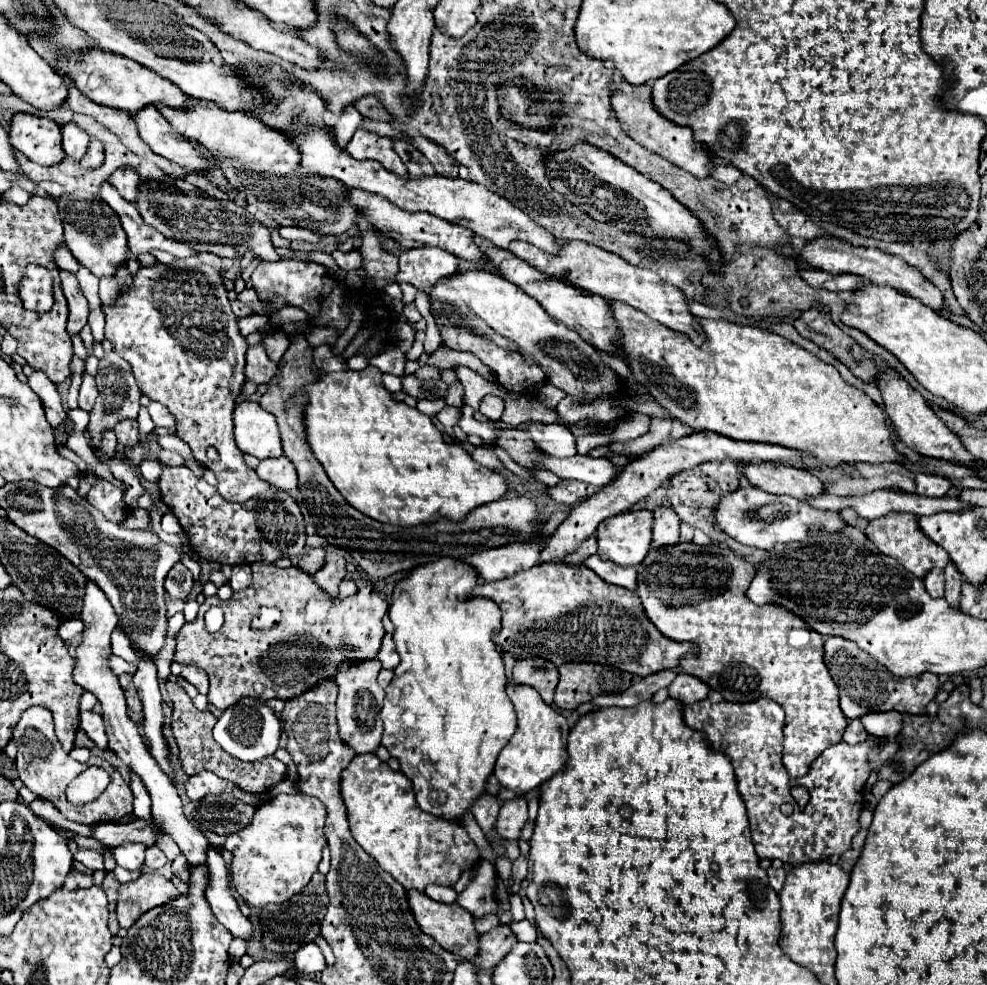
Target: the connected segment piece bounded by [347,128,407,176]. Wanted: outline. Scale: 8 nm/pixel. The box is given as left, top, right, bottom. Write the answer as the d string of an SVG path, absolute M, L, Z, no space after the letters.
M357 128L353 138L347 144L347 152L357 158L357 160L377 160L381 162L387 170L407 176L407 168L401 162L401 158L393 150L393 140L381 138L379 134L367 130L367 128Z

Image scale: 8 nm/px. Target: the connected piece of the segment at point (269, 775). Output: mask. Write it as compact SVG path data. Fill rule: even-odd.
M167 682L165 688L167 688L169 698L173 702L171 726L173 726L175 740L179 744L179 760L183 762L185 774L195 776L201 770L209 770L209 772L215 772L219 778L231 780L239 788L243 788L247 792L255 792L255 794L261 794L261 792L269 790L271 786L275 786L277 782L281 782L285 778L287 768L275 756L267 756L267 758L261 758L257 762L241 762L241 760L229 756L211 736L211 730L213 730L213 726L217 722L217 716L213 712L209 712L209 710L197 710L193 700L187 696L187 692L181 686L177 686L173 682Z

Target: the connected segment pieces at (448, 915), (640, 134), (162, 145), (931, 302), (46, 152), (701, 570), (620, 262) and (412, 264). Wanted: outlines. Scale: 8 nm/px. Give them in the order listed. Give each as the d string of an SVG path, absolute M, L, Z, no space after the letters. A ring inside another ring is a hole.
M409 890L409 904L411 910L417 918L417 924L421 926L421 930L429 936L433 936L443 948L447 948L449 952L457 954L459 958L465 960L473 960L479 952L479 934L475 930L475 918L461 908L459 904L437 904L433 900L429 900L429 896L425 896L423 892L417 890Z
M621 82L621 88L613 90L613 110L617 112L617 118L621 122L621 128L639 144L643 144L647 150L657 152L659 156L667 158L671 164L685 168L687 172L691 172L697 178L707 178L713 172L713 162L711 162L711 152L697 144L693 140L693 130L689 126L677 126L671 120L665 120L665 116L661 116L655 108L653 108L653 100L651 100L651 86L649 84L631 84L629 82Z
M153 104L149 108L141 108L137 116L131 116L131 120L139 128L139 138L159 156L179 164L185 174L205 170L203 156L191 146L185 136L181 136L159 112Z
M819 238L819 240L813 240L813 242L807 242L801 250L793 248L791 246L791 254L793 256L801 256L803 260L807 260L811 266L819 268L819 270L825 270L825 272L831 272L831 274L859 274L861 278L865 278L867 282L871 284L887 284L887 286L893 286L913 298L919 298L923 304L927 304L929 308L933 310L943 310L943 294L931 284L927 282L921 272L909 264L905 264L901 258L897 256L889 256L877 248L855 248L851 246L849 242L843 242L843 240L837 240L837 238Z
M17 112L9 124L9 144L37 164L53 166L65 158L61 148L61 126L35 114Z
M687 542L687 544L673 544L673 546L669 546L669 548L653 548L653 550L649 552L649 556L647 556L635 570L637 570L637 596L641 598L643 608L645 608L647 616L649 616L649 620L651 620L667 638L677 640L677 642L689 640L689 642L695 644L695 652L689 654L689 656L685 656L685 658L681 660L683 672L701 678L711 690L719 692L719 694L721 694L725 700L729 700L729 702L749 702L749 700L755 700L755 698L769 698L769 700L775 700L775 702L779 702L779 704L783 706L785 716L787 716L787 718L785 718L785 728L783 728L783 732L785 732L785 740L783 740L783 766L787 768L787 774L789 774L791 778L801 778L801 776L805 776L805 774L809 772L811 762L813 762L825 748L829 748L829 746L841 742L841 736L843 736L843 732L845 732L845 728L847 728L847 720L845 720L845 716L843 716L843 712L841 712L841 708L839 708L839 692L837 692L837 686L835 686L833 678L829 676L829 670L827 670L827 666L825 666L825 662L823 662L823 636L817 634L817 632L813 632L813 630L805 624L805 620L793 616L793 612L781 608L779 604L757 606L757 604L753 604L753 602L745 596L745 590L749 588L749 584L751 584L751 580L753 580L753 572L755 572L755 566L753 566L751 562L747 562L745 558L735 556L735 552L733 552L731 548L719 548L719 546L715 546L715 544L697 546L697 544L693 544L693 542ZM655 590L715 590L715 596L705 598L705 600L701 600L701 602L697 602L697 604L671 606L671 604L665 604L665 602L657 596Z
M513 240L509 246L509 252L515 254L517 258L529 262L533 268L537 268L539 272L543 272L547 276L553 276L557 280L567 280L569 284L573 284L573 286L577 284L577 288L583 288L583 290L593 292L597 296L625 302L633 308L645 312L653 320L661 322L663 326L677 330L677 332L685 332L693 340L693 344L701 344L705 340L701 326L697 324L695 316L689 312L689 308L685 304L685 296L681 290L663 282L651 270L631 266L627 260L623 260L621 256L617 256L613 252L607 252L595 244L585 244L583 240L559 242L559 254L541 252L539 248L535 248L531 244L525 244L521 240Z
M413 248L399 256L397 282L384 287L393 300L401 300L401 282L413 284L417 290L429 290L441 276L457 272L457 258L443 248Z

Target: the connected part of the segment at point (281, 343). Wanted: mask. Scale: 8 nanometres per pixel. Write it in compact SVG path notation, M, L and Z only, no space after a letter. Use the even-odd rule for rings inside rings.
M275 330L271 334L267 334L263 338L263 346L267 350L267 356L273 360L273 362L279 362L281 356L285 354L285 350L289 348L289 340L287 340L287 334L283 330Z

